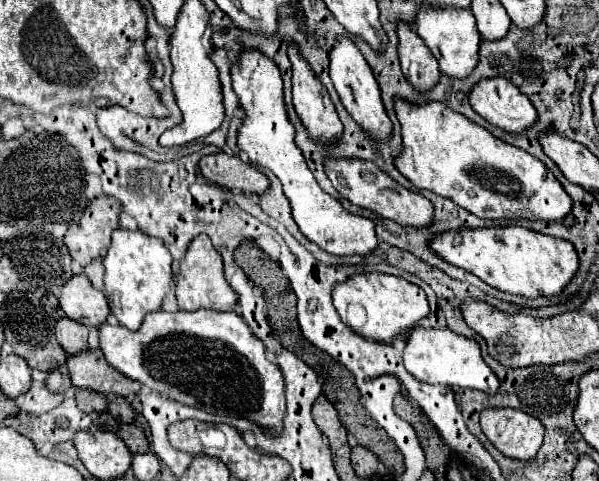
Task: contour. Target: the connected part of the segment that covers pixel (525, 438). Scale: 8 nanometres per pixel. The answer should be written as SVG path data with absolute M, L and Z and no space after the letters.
M484 409L480 427L502 455L518 461L534 459L544 441L544 425L520 409Z

